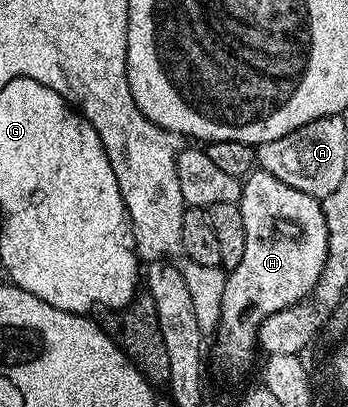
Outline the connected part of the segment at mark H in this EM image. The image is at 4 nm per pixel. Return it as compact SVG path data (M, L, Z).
M257 168L243 179L238 205L242 224L246 224L246 249L238 268L227 271L225 292L230 298L240 298L242 312L244 306L252 306L253 312L262 308L274 311L305 301L318 284L328 259L328 233L321 199L298 192L298 188L290 188L290 184L282 184L282 180L274 180L270 172Z

